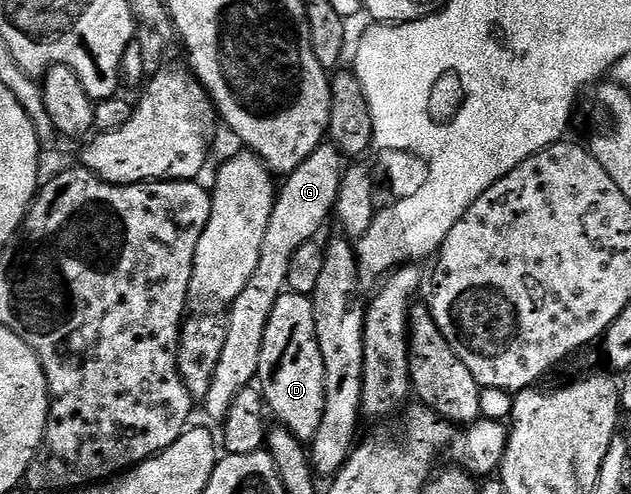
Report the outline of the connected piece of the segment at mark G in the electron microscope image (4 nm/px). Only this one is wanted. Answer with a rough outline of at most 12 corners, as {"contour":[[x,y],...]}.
{"contour":[[326,141],[276,192],[247,289],[228,304],[206,413],[256,378],[267,317],[299,245],[334,214],[343,156]]}

